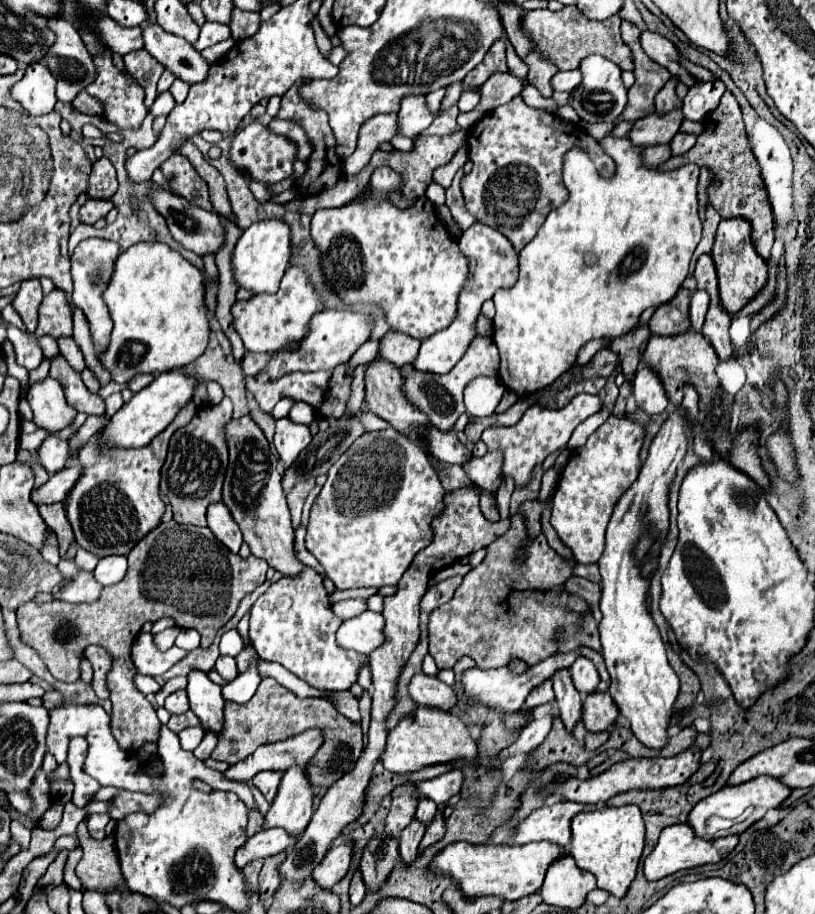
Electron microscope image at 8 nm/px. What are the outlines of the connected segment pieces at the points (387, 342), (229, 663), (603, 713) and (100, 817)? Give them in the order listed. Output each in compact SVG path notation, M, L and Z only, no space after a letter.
M389 330L381 340L379 340L379 356L393 366L401 368L405 364L411 364L419 352L421 340L415 340L407 334Z
M221 656L219 660L217 660L217 664L215 664L215 670L221 674L221 678L223 680L227 680L227 682L233 682L237 676L239 676L239 672L237 672L237 662L235 662L235 658L231 658L231 656Z
M591 692L585 696L583 704L583 722L587 730L601 732L607 730L619 716L619 710L609 696L609 692Z
M91 814L89 816L89 832L93 838L105 838L105 826L109 822L107 814Z

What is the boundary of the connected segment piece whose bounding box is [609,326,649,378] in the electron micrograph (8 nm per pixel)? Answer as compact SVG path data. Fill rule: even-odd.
M639 326L639 328L635 328L635 330L631 330L629 334L615 338L615 340L609 344L609 348L619 356L623 374L625 374L627 378L633 378L633 374L635 374L639 362L641 362L639 346L649 340L647 334L649 334L649 328L647 328L647 326Z

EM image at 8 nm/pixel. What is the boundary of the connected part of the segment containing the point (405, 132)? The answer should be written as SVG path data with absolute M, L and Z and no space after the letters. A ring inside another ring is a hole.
M407 96L401 102L401 110L397 112L397 134L401 136L417 136L421 134L431 122L435 114L425 108L423 96Z

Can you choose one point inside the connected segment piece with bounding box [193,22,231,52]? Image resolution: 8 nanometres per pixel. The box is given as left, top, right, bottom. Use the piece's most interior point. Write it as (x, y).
(211, 32)

